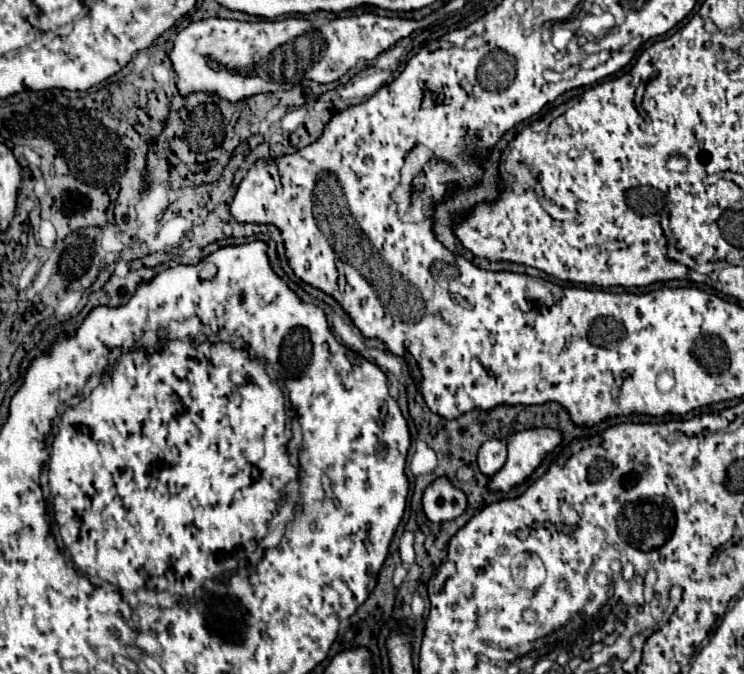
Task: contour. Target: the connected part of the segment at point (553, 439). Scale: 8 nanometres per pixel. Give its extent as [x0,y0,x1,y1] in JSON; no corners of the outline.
[489,429,562,491]

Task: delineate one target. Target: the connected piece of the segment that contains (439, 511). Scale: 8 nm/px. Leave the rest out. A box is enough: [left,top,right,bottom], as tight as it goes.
[423,477,467,523]

